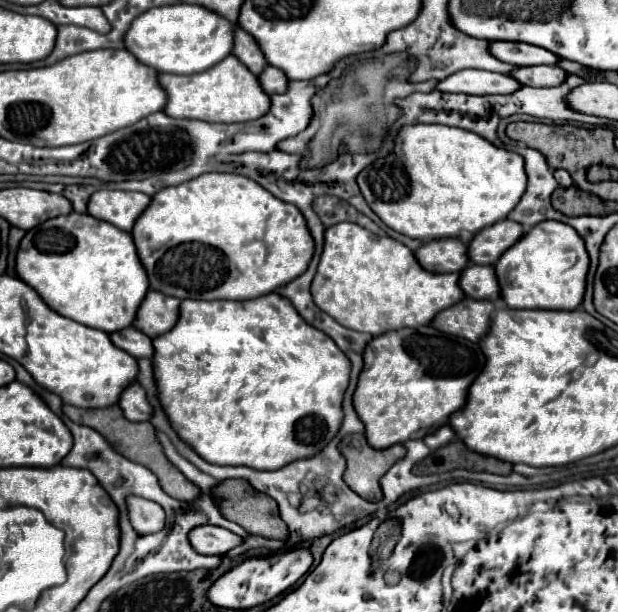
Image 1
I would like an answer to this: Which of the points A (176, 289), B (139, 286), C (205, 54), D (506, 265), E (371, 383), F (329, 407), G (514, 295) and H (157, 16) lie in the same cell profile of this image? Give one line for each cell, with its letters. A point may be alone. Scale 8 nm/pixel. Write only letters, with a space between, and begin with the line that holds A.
A
B
C H
D G
E
F

